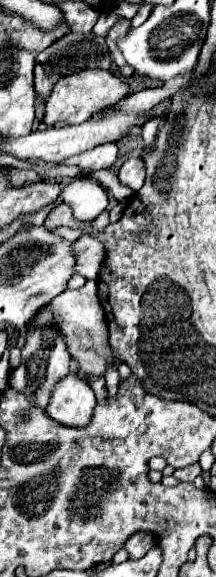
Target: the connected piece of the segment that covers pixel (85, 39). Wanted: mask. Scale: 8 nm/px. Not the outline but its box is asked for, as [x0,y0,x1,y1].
[34,32,112,98]

